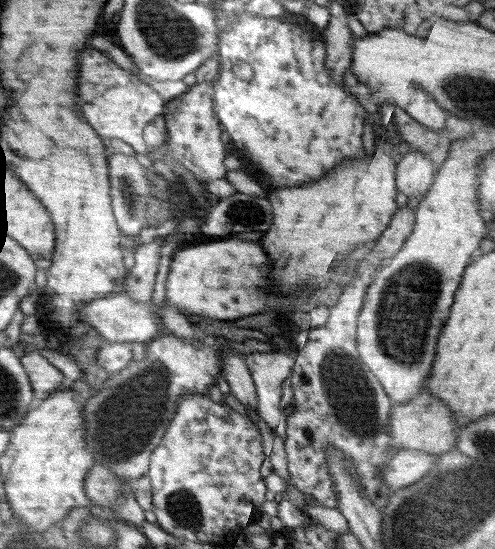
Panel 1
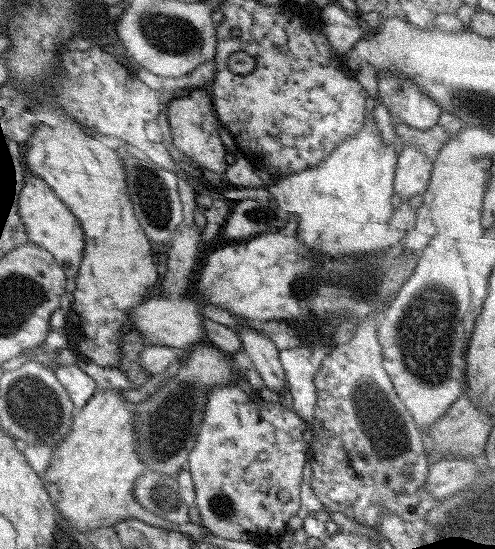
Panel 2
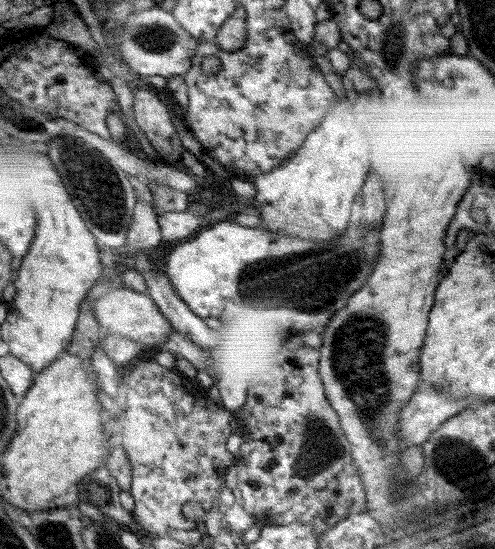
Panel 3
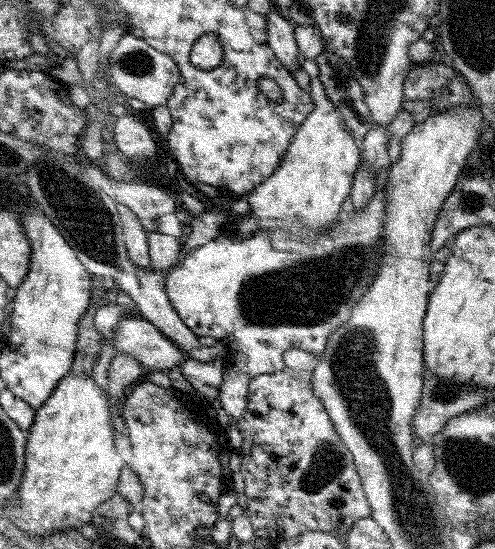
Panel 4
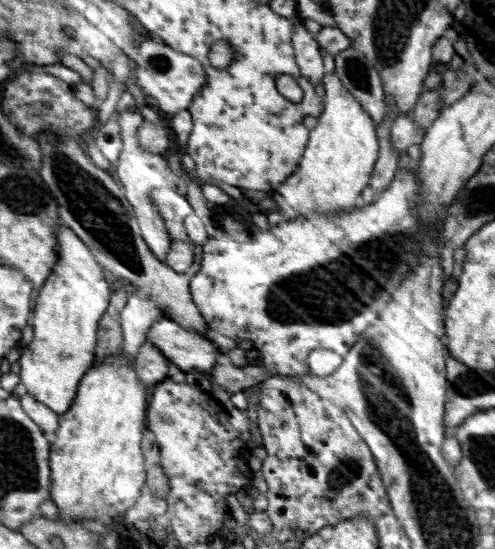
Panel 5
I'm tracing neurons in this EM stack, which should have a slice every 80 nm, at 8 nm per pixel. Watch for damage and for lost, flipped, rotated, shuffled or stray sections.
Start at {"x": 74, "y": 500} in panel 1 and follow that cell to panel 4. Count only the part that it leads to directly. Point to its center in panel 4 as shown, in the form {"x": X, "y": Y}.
{"x": 71, "y": 467}

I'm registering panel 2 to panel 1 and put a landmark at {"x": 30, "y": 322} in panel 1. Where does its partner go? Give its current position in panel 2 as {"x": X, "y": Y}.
{"x": 61, "y": 333}

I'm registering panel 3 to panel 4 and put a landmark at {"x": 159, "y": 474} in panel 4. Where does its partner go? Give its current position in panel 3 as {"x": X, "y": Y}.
{"x": 153, "y": 450}

